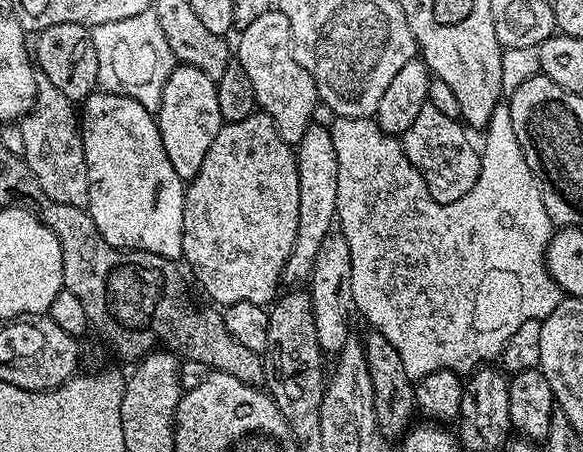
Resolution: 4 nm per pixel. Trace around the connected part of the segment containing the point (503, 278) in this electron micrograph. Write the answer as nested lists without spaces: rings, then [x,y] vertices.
[[[500,104],[493,108],[493,116],[485,128],[487,139],[481,142],[481,157],[479,160],[479,179],[477,184],[461,200],[452,202],[438,202],[429,196],[429,188],[413,168],[413,164],[405,156],[402,141],[396,135],[385,133],[375,120],[356,120],[354,118],[336,117],[330,123],[333,136],[333,148],[337,148],[337,226],[349,244],[349,256],[353,260],[353,300],[354,309],[359,310],[371,321],[370,325],[380,330],[397,348],[401,355],[401,364],[405,364],[405,372],[412,380],[418,380],[429,376],[429,372],[438,370],[453,370],[456,372],[474,371],[492,360],[498,359],[507,341],[515,335],[517,328],[525,324],[525,320],[547,318],[553,308],[561,301],[561,291],[556,282],[551,279],[547,270],[547,245],[551,243],[553,223],[547,215],[547,209],[543,203],[543,190],[540,179],[531,170],[531,166],[525,160],[525,152],[521,152],[521,144],[517,144],[517,132],[513,128],[513,116],[511,107]]]

